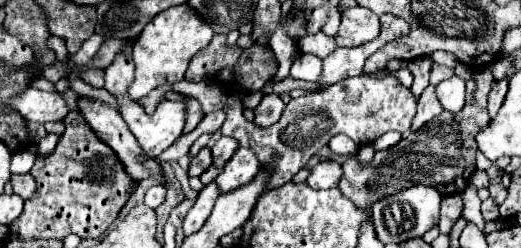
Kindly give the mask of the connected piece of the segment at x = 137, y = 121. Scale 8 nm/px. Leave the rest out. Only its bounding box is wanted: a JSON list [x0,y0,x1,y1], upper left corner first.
[119,96,187,158]

